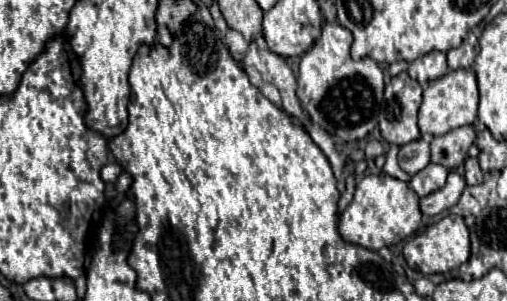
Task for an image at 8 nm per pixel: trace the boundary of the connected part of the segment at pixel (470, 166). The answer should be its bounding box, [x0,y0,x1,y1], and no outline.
[465,158,483,186]

